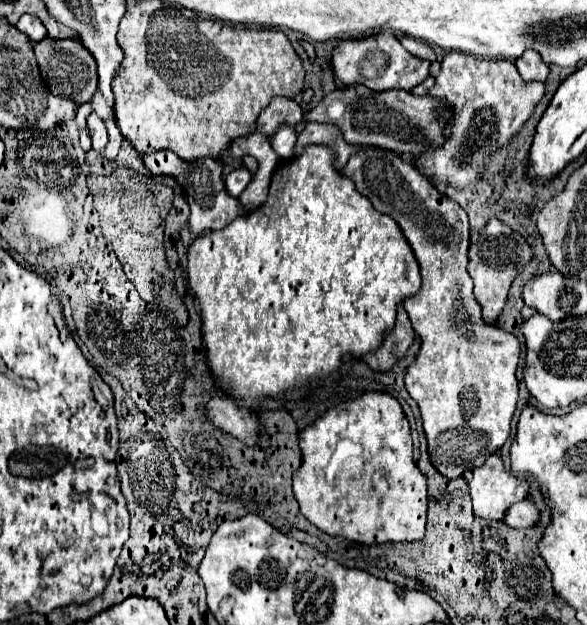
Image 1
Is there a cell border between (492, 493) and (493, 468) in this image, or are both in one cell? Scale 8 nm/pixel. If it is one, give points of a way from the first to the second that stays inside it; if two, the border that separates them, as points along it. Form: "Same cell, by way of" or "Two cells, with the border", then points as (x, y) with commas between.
Same cell, by way of (489, 481)

